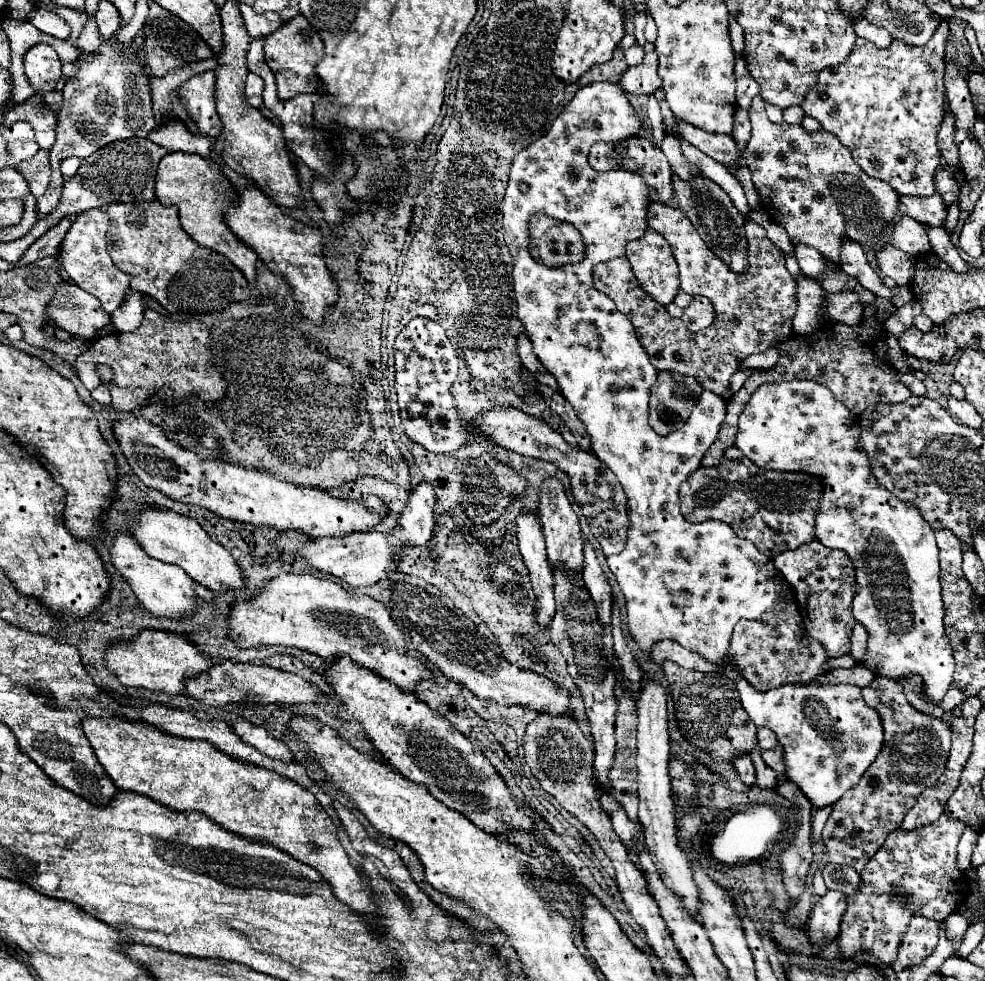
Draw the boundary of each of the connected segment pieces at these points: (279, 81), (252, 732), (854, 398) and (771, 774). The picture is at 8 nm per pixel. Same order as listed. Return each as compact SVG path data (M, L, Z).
M302 14L284 22L274 34L264 38L264 54L266 54L264 60L266 60L268 68L274 72L280 100L290 100L296 94L302 94L302 92L314 94L320 90L320 82L314 74L314 66L324 56L324 42L316 34L316 30L312 26L308 26L308 20Z
M238 720L234 730L244 742L252 744L256 750L260 750L260 752L264 752L268 756L274 756L274 758L284 758L284 762L292 760L292 752L284 746L284 742L272 738L262 726L252 726L250 722Z
M822 322L818 332L800 334L800 336L796 334L796 338L786 338L776 342L776 348L780 350L776 366L772 366L770 370L754 370L752 376L744 382L744 386L734 394L734 398L728 398L726 420L720 426L714 446L710 446L708 454L704 454L702 466L716 466L722 460L724 450L734 446L738 416L744 410L752 392L764 382L782 382L794 378L820 382L828 386L832 394L840 402L844 402L854 414L862 414L866 406L874 406L880 402L886 404L904 402L910 396L910 390L904 384L900 384L900 380L896 378L896 368L888 358L888 346L884 342L886 336L888 332L884 332L884 328L876 330L876 326L868 326L866 322L858 322L856 326L840 322Z
M756 746L752 752L750 752L750 758L754 762L754 768L756 768L756 778L758 778L758 786L760 788L766 788L766 790L776 790L778 788L778 774L768 768L760 756L760 746Z

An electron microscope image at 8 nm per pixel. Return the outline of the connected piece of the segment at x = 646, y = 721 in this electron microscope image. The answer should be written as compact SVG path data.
M642 682L640 702L638 702L638 822L644 828L644 846L652 856L656 872L660 874L664 886L682 898L682 906L698 918L700 898L692 878L692 868L686 854L678 846L678 826L676 826L676 808L672 800L672 786L668 774L670 762L670 736L668 736L668 718L666 718L666 692L656 682Z

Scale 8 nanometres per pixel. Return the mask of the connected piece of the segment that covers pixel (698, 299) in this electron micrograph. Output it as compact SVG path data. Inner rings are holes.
M694 296L692 304L688 308L684 308L684 316L682 322L690 332L700 332L704 328L708 328L714 320L714 308L710 304L708 298L704 296Z

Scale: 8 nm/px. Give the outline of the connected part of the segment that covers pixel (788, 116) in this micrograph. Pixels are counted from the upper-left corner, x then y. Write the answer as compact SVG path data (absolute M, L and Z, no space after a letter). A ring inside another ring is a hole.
M790 106L790 108L784 108L782 112L784 112L784 122L788 124L800 124L802 118L806 116L800 106Z

